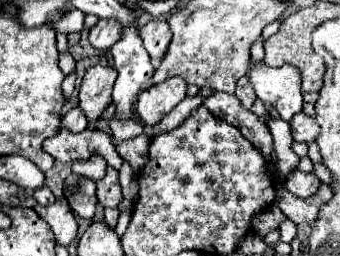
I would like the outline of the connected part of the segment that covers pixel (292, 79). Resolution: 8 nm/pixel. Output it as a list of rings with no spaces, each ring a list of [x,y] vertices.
[[[256,62],[248,70],[248,80],[256,90],[256,96],[272,106],[286,122],[302,110],[300,94],[300,70],[294,66],[270,68],[264,62]]]

